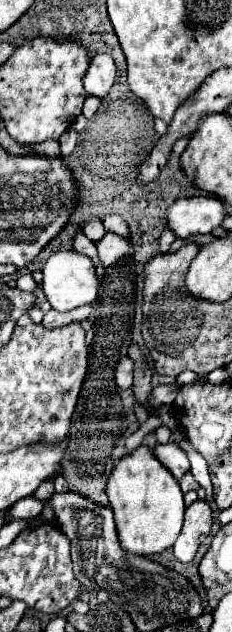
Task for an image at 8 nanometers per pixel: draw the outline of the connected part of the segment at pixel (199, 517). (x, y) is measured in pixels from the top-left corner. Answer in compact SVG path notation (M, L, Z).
M197 500L191 506L187 506L183 530L173 544L173 552L175 552L175 558L179 562L187 564L187 562L193 560L199 544L203 544L203 540L209 534L213 522L215 520L213 520L211 508L205 500Z

